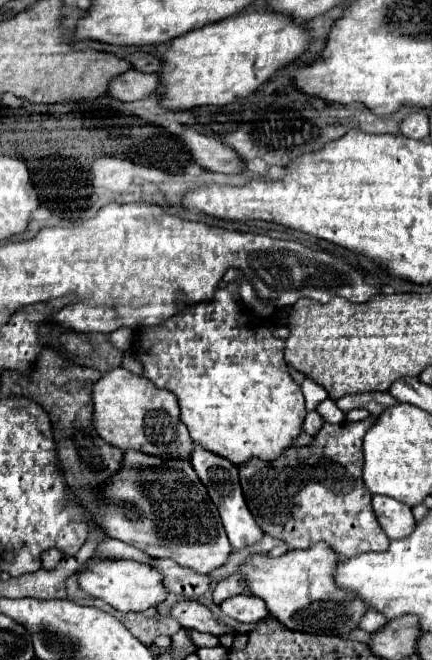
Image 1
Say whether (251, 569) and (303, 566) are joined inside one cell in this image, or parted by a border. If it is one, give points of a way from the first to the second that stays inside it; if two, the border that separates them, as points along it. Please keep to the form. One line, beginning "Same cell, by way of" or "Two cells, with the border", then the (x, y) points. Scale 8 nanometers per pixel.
Same cell, by way of (274, 577)

